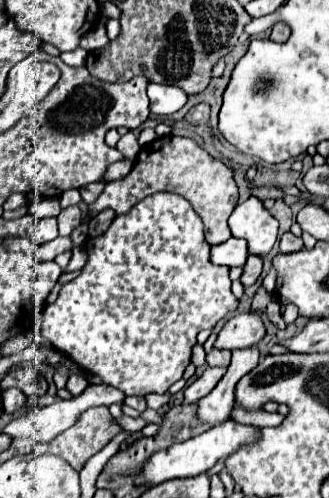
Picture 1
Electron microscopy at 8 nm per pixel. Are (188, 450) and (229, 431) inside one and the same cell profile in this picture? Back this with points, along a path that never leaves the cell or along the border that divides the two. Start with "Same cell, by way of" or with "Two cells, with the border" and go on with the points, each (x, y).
Same cell, by way of (213, 447)

